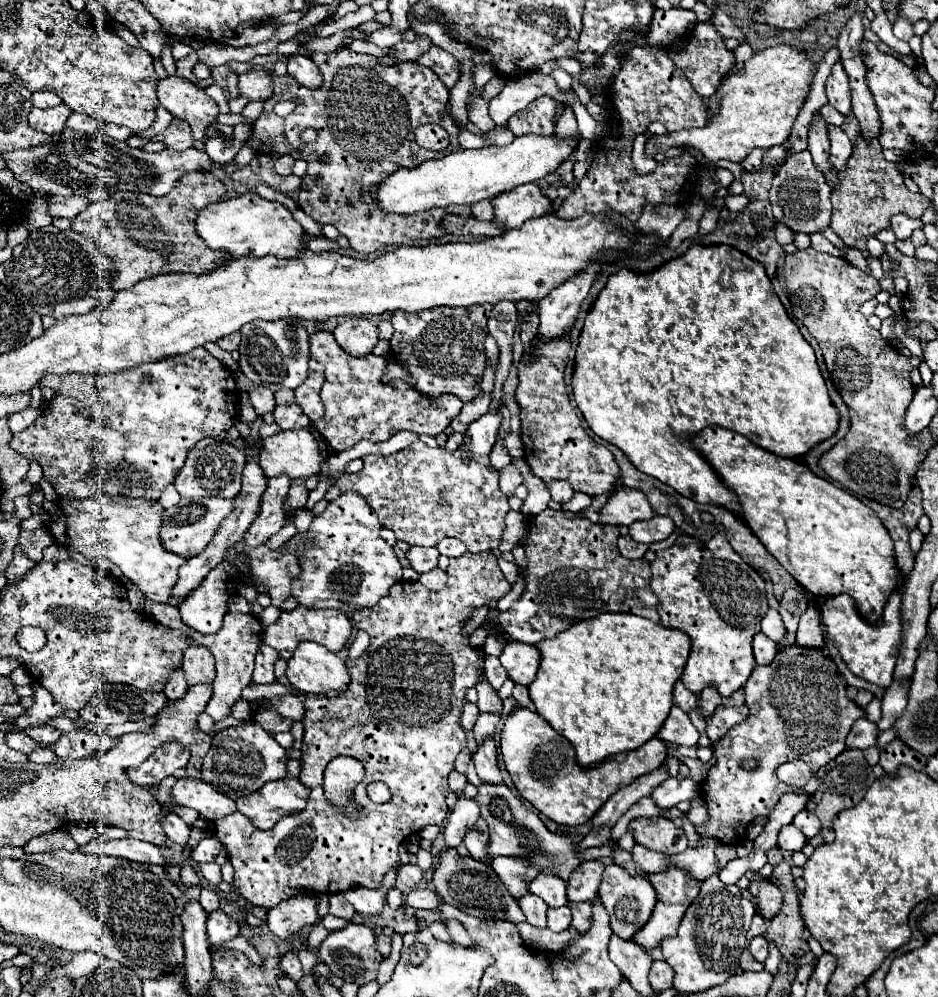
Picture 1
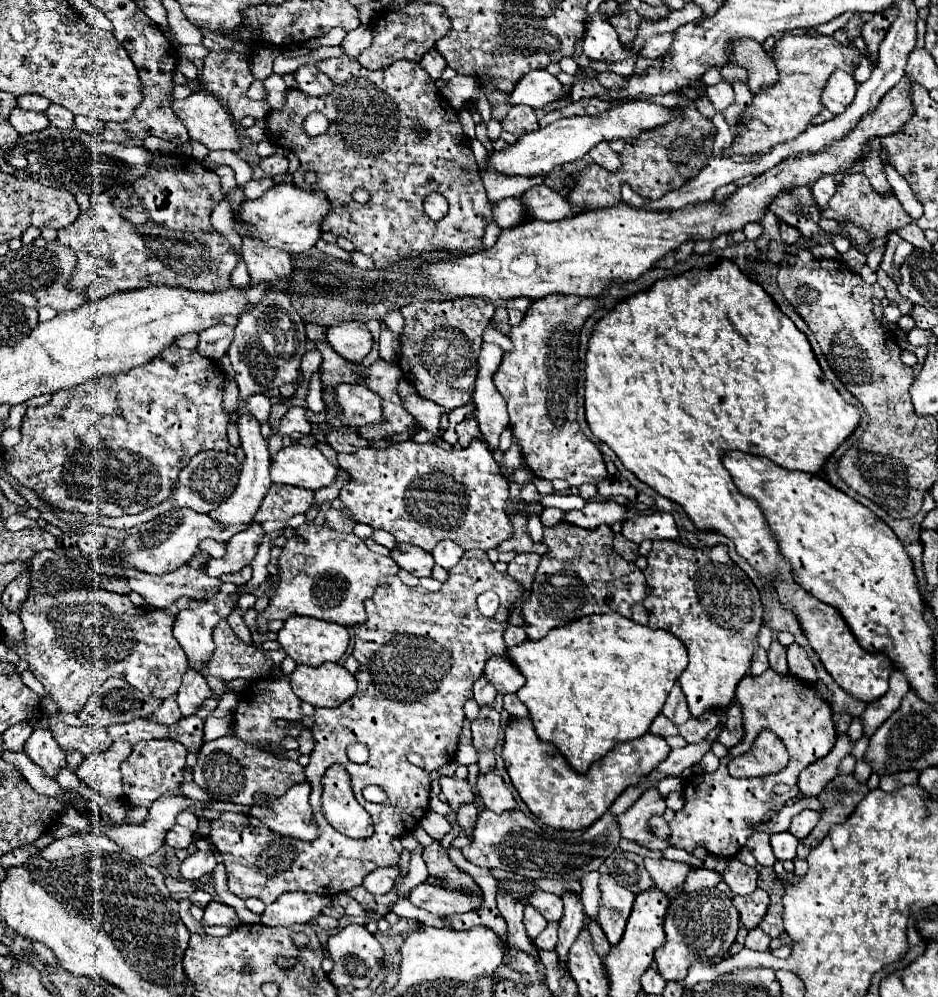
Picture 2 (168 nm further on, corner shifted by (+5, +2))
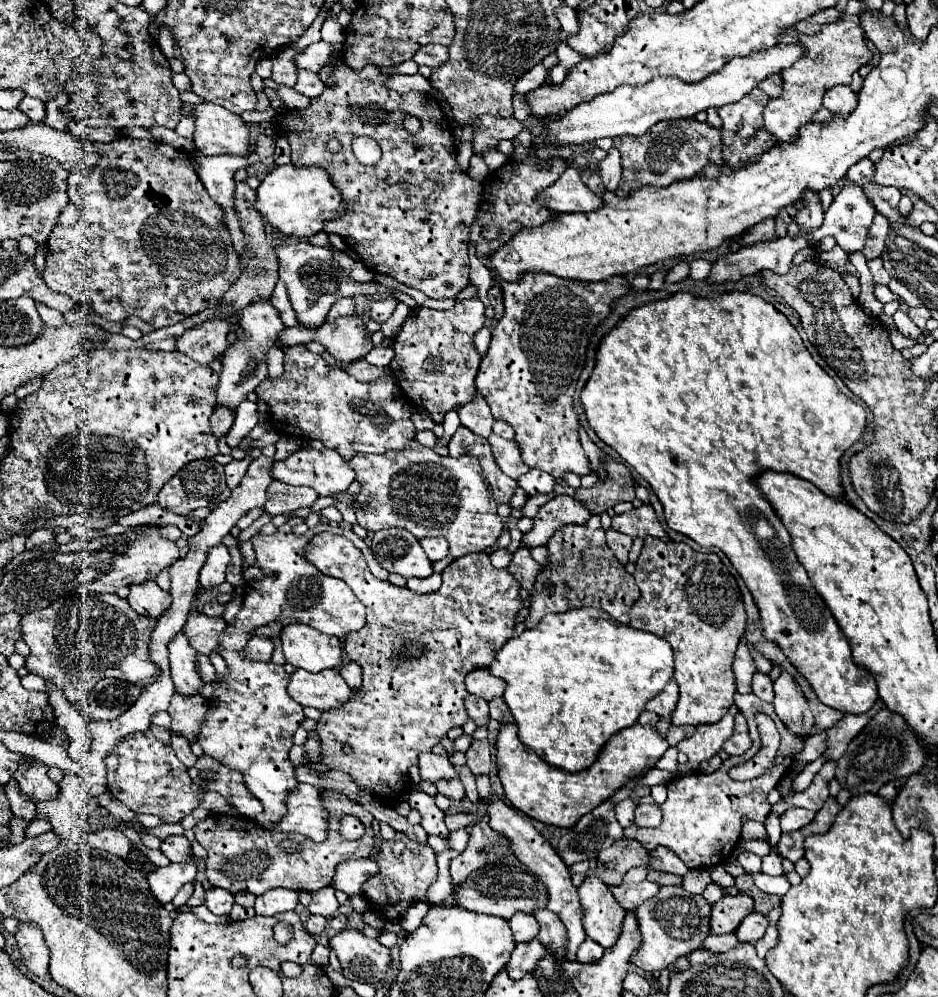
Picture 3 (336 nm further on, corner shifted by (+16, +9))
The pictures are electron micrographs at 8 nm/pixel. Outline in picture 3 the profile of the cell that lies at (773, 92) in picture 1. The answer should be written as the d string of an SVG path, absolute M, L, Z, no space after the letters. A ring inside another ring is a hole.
M850 19L822 25L816 35L800 35L796 43L802 47L802 57L782 71L782 93L780 97L772 97L762 111L764 131L768 131L778 143L792 141L796 131L812 119L814 111L820 109L824 91L834 85L850 85L852 73L872 61L872 51L866 47L864 37L864 29Z

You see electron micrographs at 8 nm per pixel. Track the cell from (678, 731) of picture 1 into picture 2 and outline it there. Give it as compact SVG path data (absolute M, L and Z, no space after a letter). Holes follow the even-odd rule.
M659 714L659 716L653 720L649 732L657 734L657 736L663 736L663 738L665 738L665 736L677 736L677 734L679 734L679 732L677 732L677 726L675 726L669 718L665 718L663 714Z

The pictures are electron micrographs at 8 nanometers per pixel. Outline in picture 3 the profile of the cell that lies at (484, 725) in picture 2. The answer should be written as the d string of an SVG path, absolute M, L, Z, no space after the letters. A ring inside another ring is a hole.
M474 739L470 749L466 751L466 765L474 775L490 773L490 743L488 739Z

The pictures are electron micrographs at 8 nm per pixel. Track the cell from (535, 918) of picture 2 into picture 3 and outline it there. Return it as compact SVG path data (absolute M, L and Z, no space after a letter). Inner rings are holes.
M518 911L508 923L510 923L510 929L512 929L516 941L528 941L528 939L534 939L538 935L536 919L530 913Z

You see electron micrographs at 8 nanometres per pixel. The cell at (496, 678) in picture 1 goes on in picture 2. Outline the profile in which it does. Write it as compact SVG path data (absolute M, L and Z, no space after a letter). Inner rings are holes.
M483 676L473 686L473 698L479 706L493 706L497 698L497 690L489 684L489 680Z

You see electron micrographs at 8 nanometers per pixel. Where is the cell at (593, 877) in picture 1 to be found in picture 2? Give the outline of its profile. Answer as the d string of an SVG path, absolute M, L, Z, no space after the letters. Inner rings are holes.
M575 892L563 894L563 904L565 904L565 916L559 922L559 942L555 952L559 956L559 966L567 970L567 952L583 926L583 904L579 894Z

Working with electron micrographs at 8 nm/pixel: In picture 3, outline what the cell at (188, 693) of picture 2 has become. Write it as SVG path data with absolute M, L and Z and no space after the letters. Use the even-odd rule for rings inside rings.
M174 693L172 703L168 707L168 713L172 717L170 729L188 737L188 741L194 741L200 733L198 723L204 719L206 711L208 711L208 703L204 697Z

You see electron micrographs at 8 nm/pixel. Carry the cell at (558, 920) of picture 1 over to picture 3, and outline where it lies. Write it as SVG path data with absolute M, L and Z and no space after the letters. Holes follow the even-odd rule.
M534 937L532 941L526 941L526 943L518 943L506 965L512 979L520 979L522 975L534 971L536 959L540 959L540 955L544 955L544 951L546 951L546 947L538 941L538 937Z

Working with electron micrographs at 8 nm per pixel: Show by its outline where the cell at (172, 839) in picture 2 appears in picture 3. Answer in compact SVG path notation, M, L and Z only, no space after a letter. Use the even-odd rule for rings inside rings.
M170 835L162 841L160 845L160 851L170 859L170 861L184 861L184 859L190 859L192 855L188 853L190 851L190 843L184 835Z

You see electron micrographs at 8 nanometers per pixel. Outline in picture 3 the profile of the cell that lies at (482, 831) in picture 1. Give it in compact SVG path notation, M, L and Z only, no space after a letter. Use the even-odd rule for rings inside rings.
M442 779L436 787L438 787L438 793L442 793L444 797L448 797L456 805L464 801L464 787L462 787L460 779L452 779L452 781Z

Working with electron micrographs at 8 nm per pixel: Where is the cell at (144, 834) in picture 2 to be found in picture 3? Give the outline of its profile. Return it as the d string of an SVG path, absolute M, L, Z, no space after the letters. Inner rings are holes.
M102 829L98 833L90 833L86 841L102 851L108 851L118 857L126 857L130 851L130 839L120 829Z

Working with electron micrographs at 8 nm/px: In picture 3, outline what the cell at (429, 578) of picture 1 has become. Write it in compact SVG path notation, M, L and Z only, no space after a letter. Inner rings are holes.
M432 573L430 577L426 579L418 579L418 577L412 577L408 579L406 587L416 591L416 593L432 593L432 591L438 591L442 585L442 579L440 579L440 573Z

